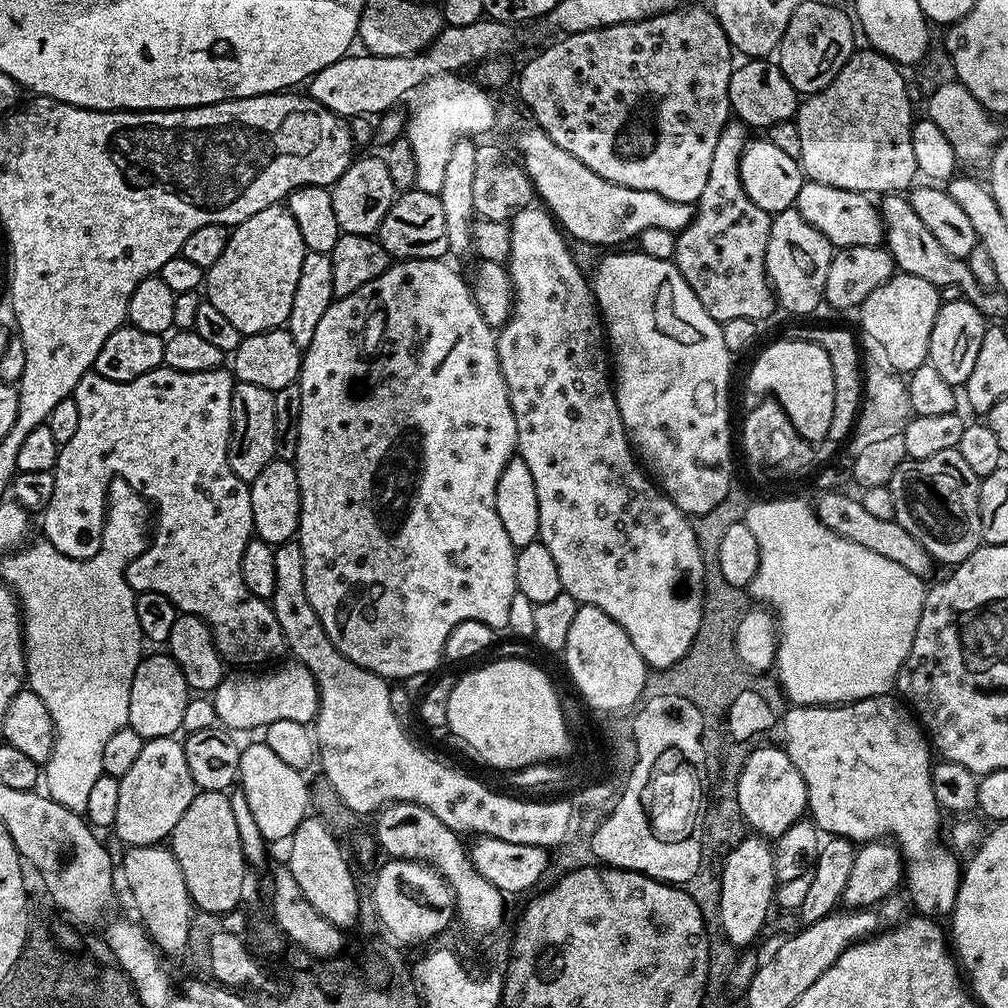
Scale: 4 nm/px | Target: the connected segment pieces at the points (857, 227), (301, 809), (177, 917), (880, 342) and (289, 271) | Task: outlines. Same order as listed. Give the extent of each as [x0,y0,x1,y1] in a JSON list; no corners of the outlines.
[[795,180,884,247],[238,742,310,842],[122,845,194,970],[858,271,941,374],[207,203,305,336]]

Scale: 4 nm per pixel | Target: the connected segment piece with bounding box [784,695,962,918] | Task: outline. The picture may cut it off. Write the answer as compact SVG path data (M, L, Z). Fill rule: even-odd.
M887 695L855 700L853 704L789 707L784 716L784 732L788 735L786 751L806 782L807 811L821 833L853 842L894 842L906 865L906 889L912 895L916 907L913 909L929 918L948 918L958 898L962 864L956 861L955 851L947 852L936 844L942 809L934 798L932 785L934 752L917 717L903 703L895 704L892 699Z

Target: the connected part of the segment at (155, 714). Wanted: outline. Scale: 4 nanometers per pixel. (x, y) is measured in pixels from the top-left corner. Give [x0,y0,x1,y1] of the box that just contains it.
[128,654,190,740]

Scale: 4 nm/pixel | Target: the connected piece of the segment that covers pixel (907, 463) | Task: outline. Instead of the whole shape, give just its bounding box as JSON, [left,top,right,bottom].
[887,448,982,566]

